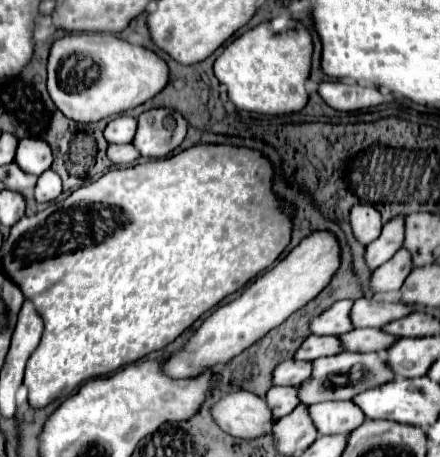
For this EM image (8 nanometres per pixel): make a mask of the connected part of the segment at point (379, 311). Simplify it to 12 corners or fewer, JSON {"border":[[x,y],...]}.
{"border":[[362,297],[354,327],[384,327],[412,313],[410,305]]}

